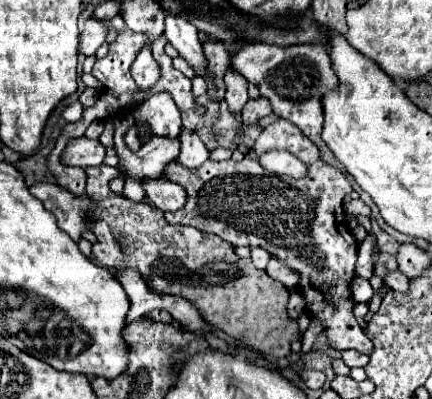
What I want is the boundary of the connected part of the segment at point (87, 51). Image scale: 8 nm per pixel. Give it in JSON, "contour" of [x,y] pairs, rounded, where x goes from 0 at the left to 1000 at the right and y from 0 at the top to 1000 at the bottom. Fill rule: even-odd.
{"contour":[[[201,50],[197,70],[183,90],[183,135],[197,140],[215,140],[220,125],[243,105],[243,55],[234,50]]]}

